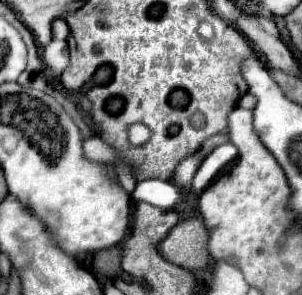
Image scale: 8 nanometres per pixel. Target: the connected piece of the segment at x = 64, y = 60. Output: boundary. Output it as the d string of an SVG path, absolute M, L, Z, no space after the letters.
M53 39L43 49L43 63L45 63L45 75L47 77L59 77L65 71L65 67L69 65L67 43L61 39Z

